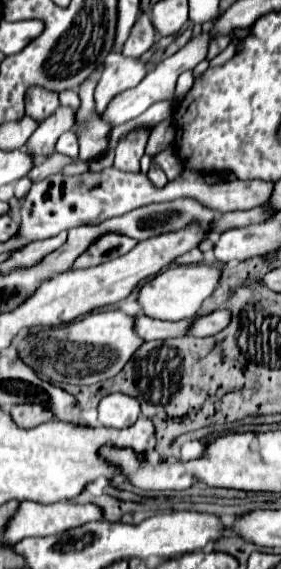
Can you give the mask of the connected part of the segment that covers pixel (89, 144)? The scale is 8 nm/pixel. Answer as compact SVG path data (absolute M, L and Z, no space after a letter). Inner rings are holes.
M93 74L89 82L83 82L79 86L79 110L77 110L77 124L75 134L79 138L79 158L85 162L91 162L91 158L99 158L103 150L107 150L107 130L111 130L111 124L101 120L95 110L93 90L97 86L97 76Z

